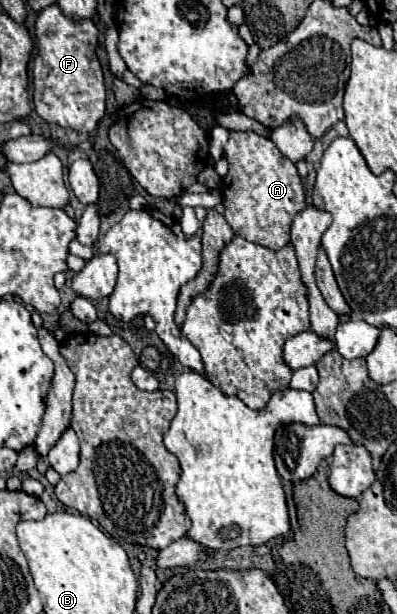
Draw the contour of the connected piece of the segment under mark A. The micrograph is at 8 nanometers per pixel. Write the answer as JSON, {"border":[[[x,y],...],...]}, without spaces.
{"border":[[[231,131],[223,155],[229,161],[229,173],[221,183],[223,215],[233,233],[263,247],[281,249],[289,243],[289,227],[295,213],[307,205],[295,163],[285,159],[267,137],[253,131]]]}

